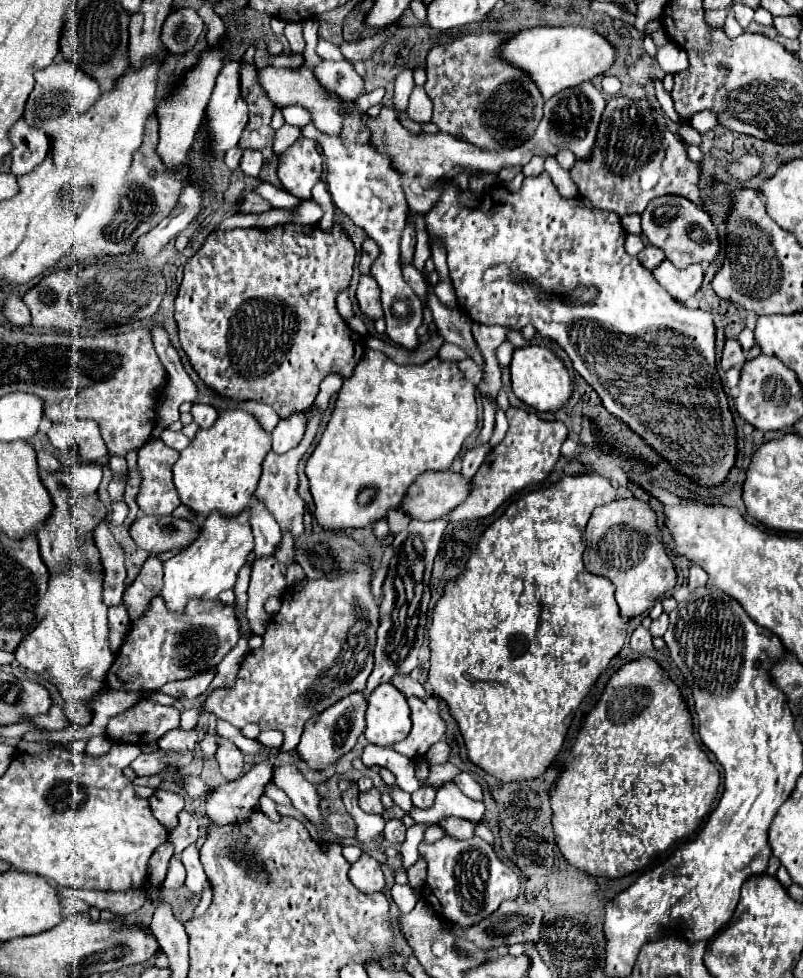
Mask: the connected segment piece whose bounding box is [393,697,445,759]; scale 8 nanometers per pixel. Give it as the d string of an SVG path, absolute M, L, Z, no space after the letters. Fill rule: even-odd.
M409 697L411 707L411 721L413 729L407 735L405 741L395 743L393 749L403 753L409 759L419 759L427 753L429 745L437 743L445 733L445 721L439 717L439 713L431 711L423 699Z

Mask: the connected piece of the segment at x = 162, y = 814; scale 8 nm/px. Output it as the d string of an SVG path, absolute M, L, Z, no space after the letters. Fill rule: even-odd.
M155 789L155 793L149 797L149 805L157 821L165 823L165 827L171 831L177 825L177 813L183 809L183 797L173 791Z

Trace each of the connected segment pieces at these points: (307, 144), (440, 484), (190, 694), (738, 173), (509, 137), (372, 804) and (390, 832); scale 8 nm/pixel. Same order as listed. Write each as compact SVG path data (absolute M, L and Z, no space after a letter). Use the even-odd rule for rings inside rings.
M299 137L279 155L281 187L299 199L311 199L311 189L323 179L323 155L313 139Z
M427 471L413 483L401 509L421 521L447 517L469 497L471 481L455 471Z
M207 669L207 671L201 671L189 679L183 679L183 681L173 681L173 683L167 683L165 687L161 687L161 693L165 695L171 695L175 699L197 699L209 685L211 681L215 679L217 675L217 669Z
M743 155L743 157L739 157L737 161L733 161L729 165L729 171L739 181L745 181L745 179L749 179L749 177L753 177L753 175L757 175L761 171L761 161L755 155Z
M465 35L451 43L437 45L427 55L427 83L425 91L433 101L433 123L439 127L439 131L445 131L457 139L465 139L467 143L473 143L481 149L489 151L505 151L515 149L521 143L525 143L529 137L533 137L539 121L543 119L543 99L537 91L535 83L525 75L523 71L517 71L515 67L507 67L507 63L495 59L497 43L501 43L503 37L499 35Z
M373 787L371 791L359 793L359 807L365 813L383 813L383 805L381 805L381 793L377 787Z
M389 819L387 827L385 827L385 839L387 841L403 841L405 839L405 825L401 819Z

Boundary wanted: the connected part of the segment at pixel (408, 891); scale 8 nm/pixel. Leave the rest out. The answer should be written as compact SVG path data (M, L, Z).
M393 885L391 889L393 901L399 905L401 913L411 913L419 901L419 895L409 885Z

